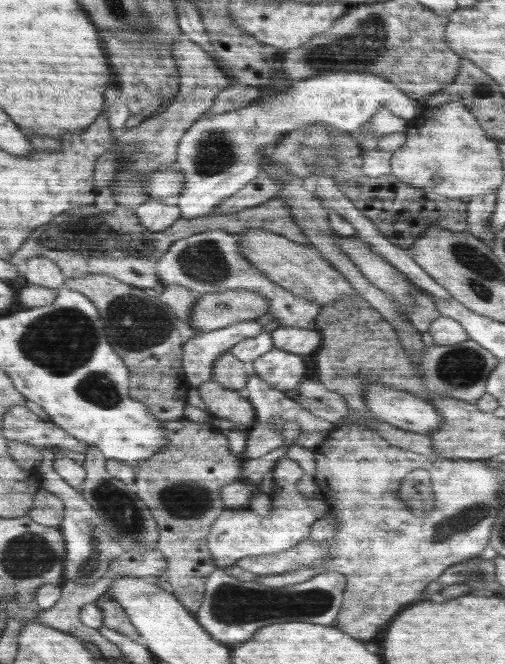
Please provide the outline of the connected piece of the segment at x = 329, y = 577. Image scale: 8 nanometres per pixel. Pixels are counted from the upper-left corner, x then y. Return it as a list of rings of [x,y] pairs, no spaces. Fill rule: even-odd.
[[[215,567],[214,572],[206,579],[203,602],[194,616],[214,640],[229,648],[236,648],[236,645],[248,642],[258,629],[270,624],[332,624],[342,606],[345,588],[346,577],[336,571],[324,571],[313,576],[310,581],[280,590],[257,582],[243,582],[226,574],[224,569]],[[294,614],[298,614],[298,618],[294,618]]]

